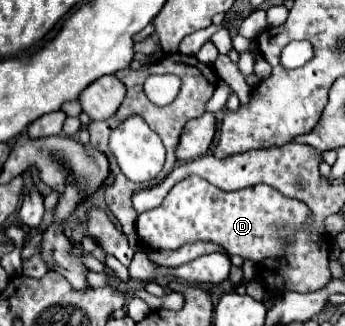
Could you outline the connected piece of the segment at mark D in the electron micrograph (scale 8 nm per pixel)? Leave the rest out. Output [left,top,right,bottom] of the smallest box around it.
[136,177,312,259]

